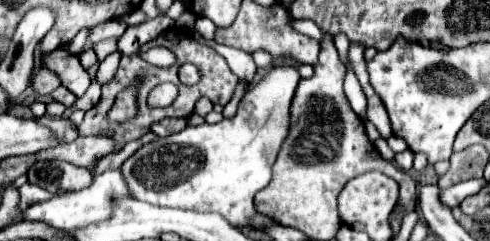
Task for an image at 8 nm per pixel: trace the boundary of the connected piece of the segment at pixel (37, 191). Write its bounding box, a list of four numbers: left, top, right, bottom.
[20,183,52,211]

